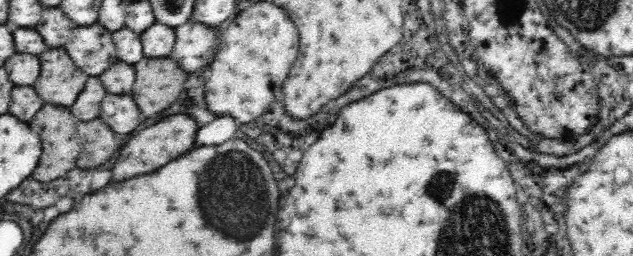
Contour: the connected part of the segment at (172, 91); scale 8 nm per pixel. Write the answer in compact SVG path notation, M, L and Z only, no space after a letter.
M143 57L133 67L137 75L133 85L133 99L143 115L157 117L171 103L175 103L175 99L183 91L185 71L181 71L169 57Z

